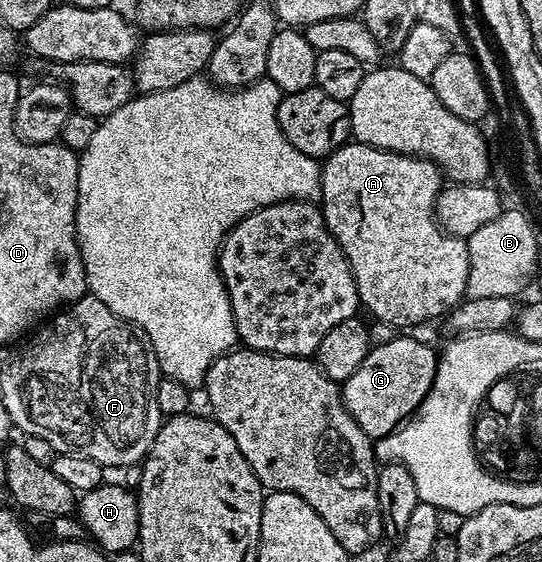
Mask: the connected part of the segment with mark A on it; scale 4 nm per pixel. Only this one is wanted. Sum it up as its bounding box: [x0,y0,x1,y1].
[319,140,466,328]

